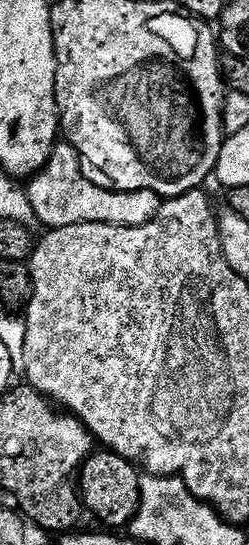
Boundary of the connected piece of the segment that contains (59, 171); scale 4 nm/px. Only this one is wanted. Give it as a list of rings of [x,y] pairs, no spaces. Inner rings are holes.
[[[54,145],[49,162],[28,182],[27,205],[45,224],[46,230],[62,229],[79,223],[101,223],[103,225],[126,225],[139,227],[153,221],[160,211],[162,198],[151,190],[139,190],[138,193],[116,193],[89,182],[82,168],[82,158],[75,147]]]

